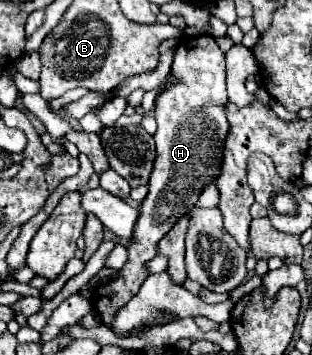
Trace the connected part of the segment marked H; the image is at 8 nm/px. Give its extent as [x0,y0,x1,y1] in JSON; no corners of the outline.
[92,36,230,324]

